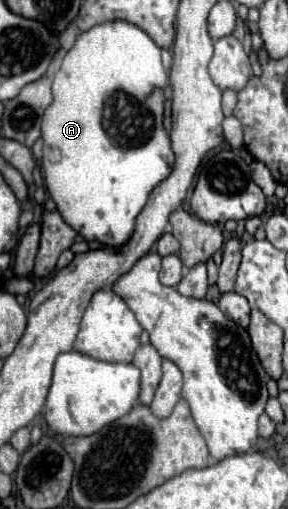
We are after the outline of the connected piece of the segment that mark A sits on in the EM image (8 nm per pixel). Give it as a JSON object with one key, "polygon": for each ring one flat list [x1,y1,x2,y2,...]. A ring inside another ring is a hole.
{"polygon":[[109,21,83,31,75,45,65,55,59,73,53,79,53,103,45,109,41,123,43,137,43,173,51,199,57,203,57,211,77,233,87,241,99,241,103,245,119,247,127,243,135,227,135,217,141,213,147,197,167,173,171,173,173,153,171,141,163,127,163,97,149,101,149,95,163,95,169,73,161,65,161,47,137,25,127,21],[125,93,133,97,135,113,131,115,131,133,111,135,103,125,103,111,109,97]]}

